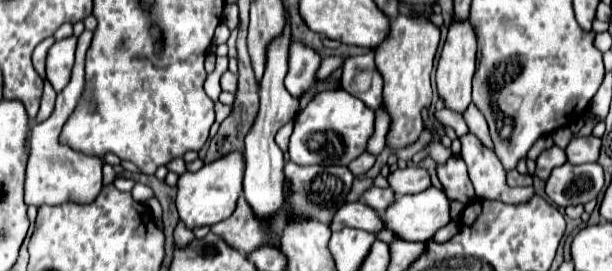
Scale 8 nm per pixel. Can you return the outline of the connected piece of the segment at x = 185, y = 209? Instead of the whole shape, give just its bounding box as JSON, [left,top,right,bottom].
[176,152,243,228]

